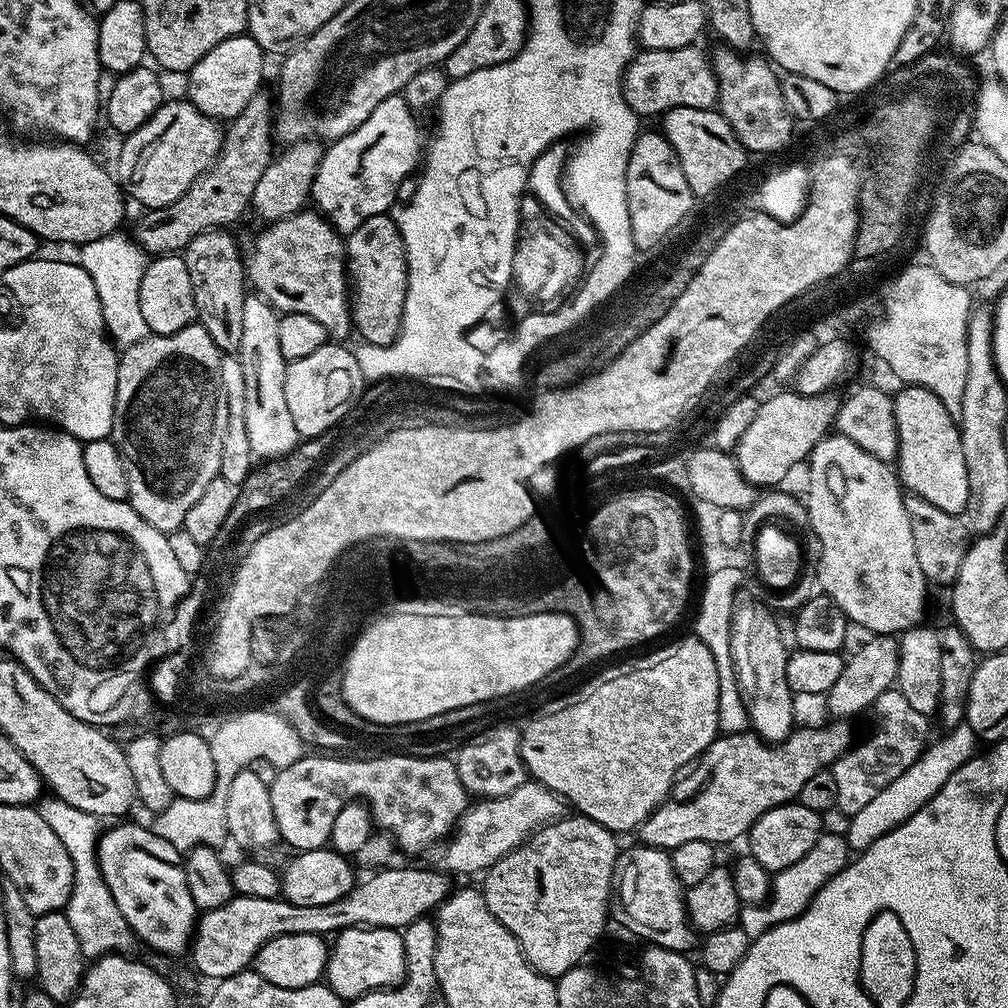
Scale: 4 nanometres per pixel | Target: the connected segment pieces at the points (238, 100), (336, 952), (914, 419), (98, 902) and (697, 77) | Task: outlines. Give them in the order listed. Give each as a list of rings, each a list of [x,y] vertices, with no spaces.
[[[250,35],[235,36],[210,50],[210,54],[203,56],[195,64],[191,72],[187,73],[188,92],[187,99],[192,101],[202,114],[212,117],[213,120],[231,122],[254,98],[256,93],[261,91],[260,79],[264,76],[264,60],[266,54],[254,42]]]
[[[344,928],[331,941],[326,983],[341,1000],[351,1002],[379,988],[395,988],[406,974],[406,946],[395,928]]]
[[[901,387],[892,405],[898,434],[898,454],[894,461],[898,479],[911,495],[946,510],[946,514],[960,516],[968,511],[970,482],[966,474],[966,458],[962,455],[962,438],[957,421],[925,388]]]
[[[55,798],[41,799],[38,807],[42,819],[49,824],[50,830],[54,830],[54,834],[58,834],[62,846],[66,846],[70,862],[74,862],[74,886],[66,911],[70,926],[74,926],[74,934],[78,934],[82,954],[85,958],[99,958],[131,953],[131,948],[138,944],[136,935],[126,918],[122,918],[122,910],[118,910],[118,902],[114,902],[114,894],[110,894],[110,886],[106,886],[100,874],[98,845],[102,835],[101,817],[86,814],[86,810],[78,810],[78,806],[70,806],[70,802]]]
[[[700,46],[637,51],[632,63],[624,69],[622,87],[625,102],[640,118],[659,117],[671,108],[715,109],[720,99],[718,78],[712,69],[709,53],[704,53]]]

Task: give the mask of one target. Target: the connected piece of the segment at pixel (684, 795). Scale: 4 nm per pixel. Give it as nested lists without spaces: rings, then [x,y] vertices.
[[[833,719],[822,728],[797,727],[790,735],[773,746],[760,739],[755,732],[729,732],[717,735],[716,741],[677,779],[670,794],[649,814],[646,822],[638,829],[643,843],[649,848],[671,850],[682,846],[682,842],[710,842],[717,846],[728,844],[731,840],[747,837],[752,824],[770,810],[795,801],[800,795],[802,785],[813,774],[818,774],[836,763],[854,743],[851,723],[843,719]]]

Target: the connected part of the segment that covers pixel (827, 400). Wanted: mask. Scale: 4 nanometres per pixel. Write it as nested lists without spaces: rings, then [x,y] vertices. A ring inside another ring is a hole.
[[[789,390],[780,392],[777,396],[772,396],[767,401],[761,403],[758,414],[754,414],[754,422],[746,428],[746,434],[742,436],[734,449],[736,465],[740,468],[740,473],[751,483],[757,486],[780,486],[784,479],[805,461],[811,457],[814,446],[823,440],[825,436],[833,431],[836,416],[840,412],[841,397],[832,392],[823,392],[821,396],[803,396],[801,392]]]

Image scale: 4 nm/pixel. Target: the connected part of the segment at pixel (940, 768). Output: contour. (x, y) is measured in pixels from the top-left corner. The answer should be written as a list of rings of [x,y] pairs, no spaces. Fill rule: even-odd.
[[[966,722],[949,729],[944,735],[946,736],[940,740],[934,740],[923,755],[890,782],[890,785],[886,786],[886,789],[882,790],[865,809],[849,819],[848,832],[846,831],[849,849],[856,852],[864,851],[882,834],[889,833],[911,818],[946,784],[954,770],[960,769],[976,754],[978,738]]]

